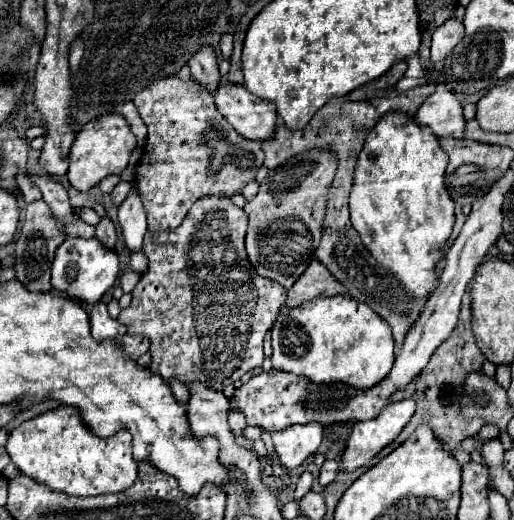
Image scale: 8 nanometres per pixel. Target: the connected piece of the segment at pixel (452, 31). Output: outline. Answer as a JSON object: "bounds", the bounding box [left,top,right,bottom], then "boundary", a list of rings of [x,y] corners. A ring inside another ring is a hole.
{"bounds":[432,19,464,65],"boundary":[[[448,19],[444,21],[444,25],[436,27],[436,31],[432,33],[432,63],[440,65],[452,51],[452,47],[460,43],[462,37],[464,37],[464,25],[458,19]]]}

